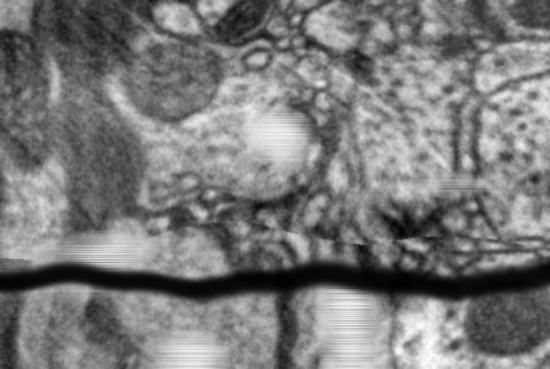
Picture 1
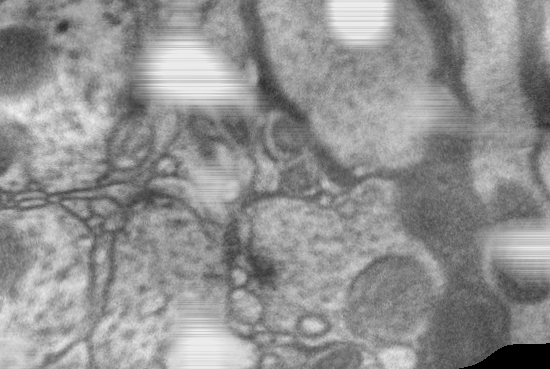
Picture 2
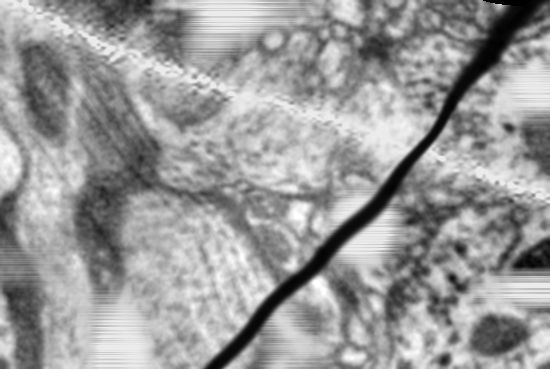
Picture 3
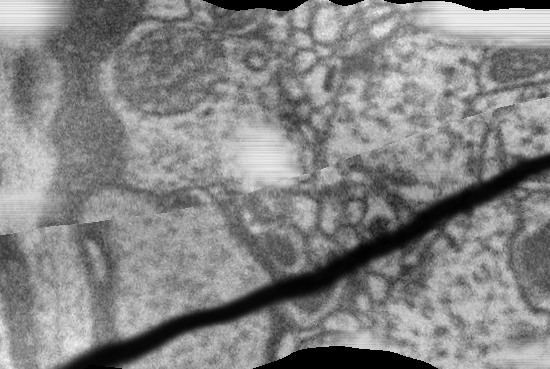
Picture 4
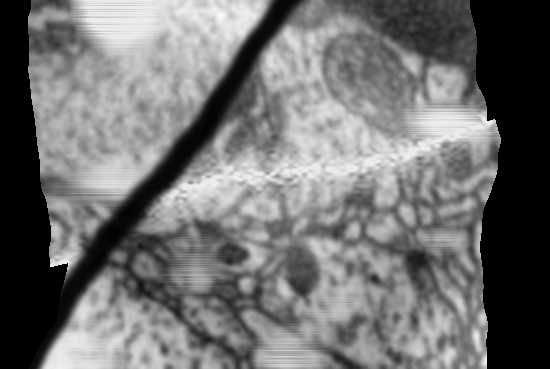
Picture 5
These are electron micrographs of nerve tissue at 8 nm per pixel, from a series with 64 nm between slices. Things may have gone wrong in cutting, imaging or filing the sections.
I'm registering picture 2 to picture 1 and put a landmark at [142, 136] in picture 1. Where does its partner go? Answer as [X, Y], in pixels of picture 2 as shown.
[403, 237]

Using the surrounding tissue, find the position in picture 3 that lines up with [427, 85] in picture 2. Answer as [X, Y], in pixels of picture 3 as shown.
[128, 274]

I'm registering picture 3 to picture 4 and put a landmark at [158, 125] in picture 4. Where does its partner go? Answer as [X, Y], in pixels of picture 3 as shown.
[178, 132]

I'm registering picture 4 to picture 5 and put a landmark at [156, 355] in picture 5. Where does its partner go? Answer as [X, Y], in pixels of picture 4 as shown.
[481, 263]

